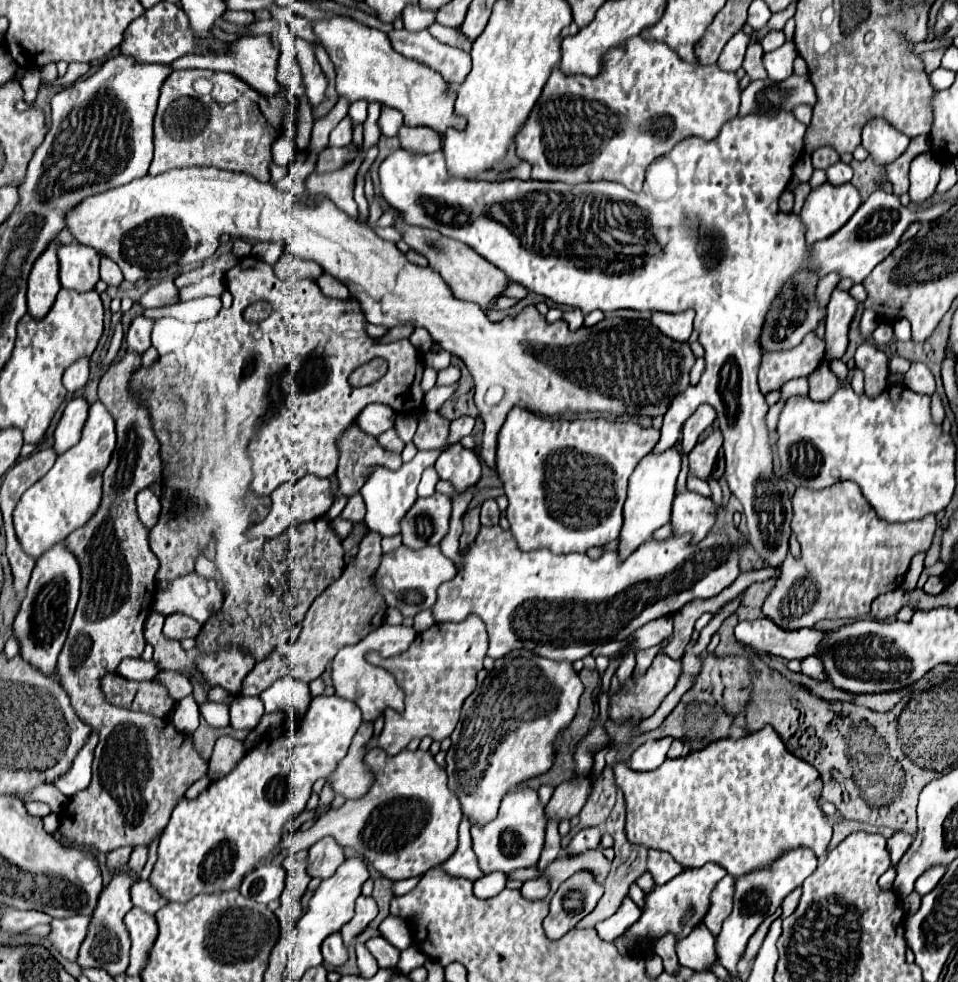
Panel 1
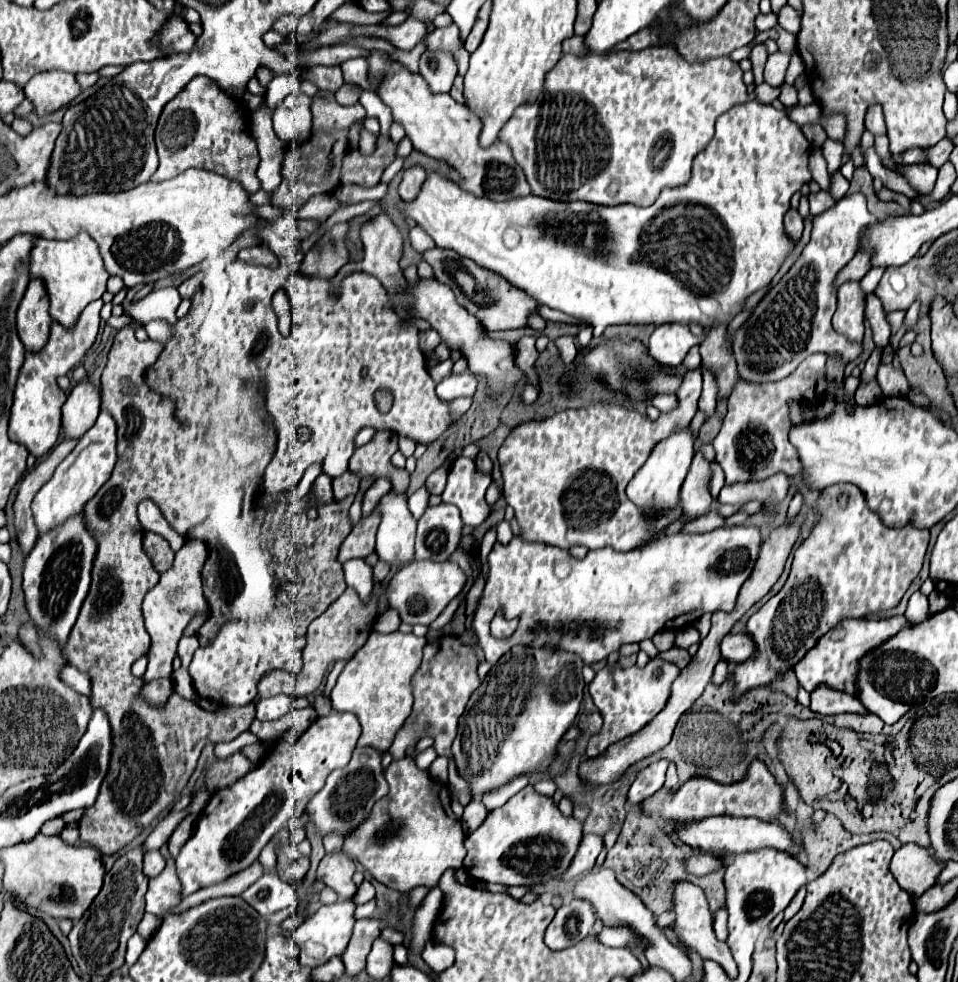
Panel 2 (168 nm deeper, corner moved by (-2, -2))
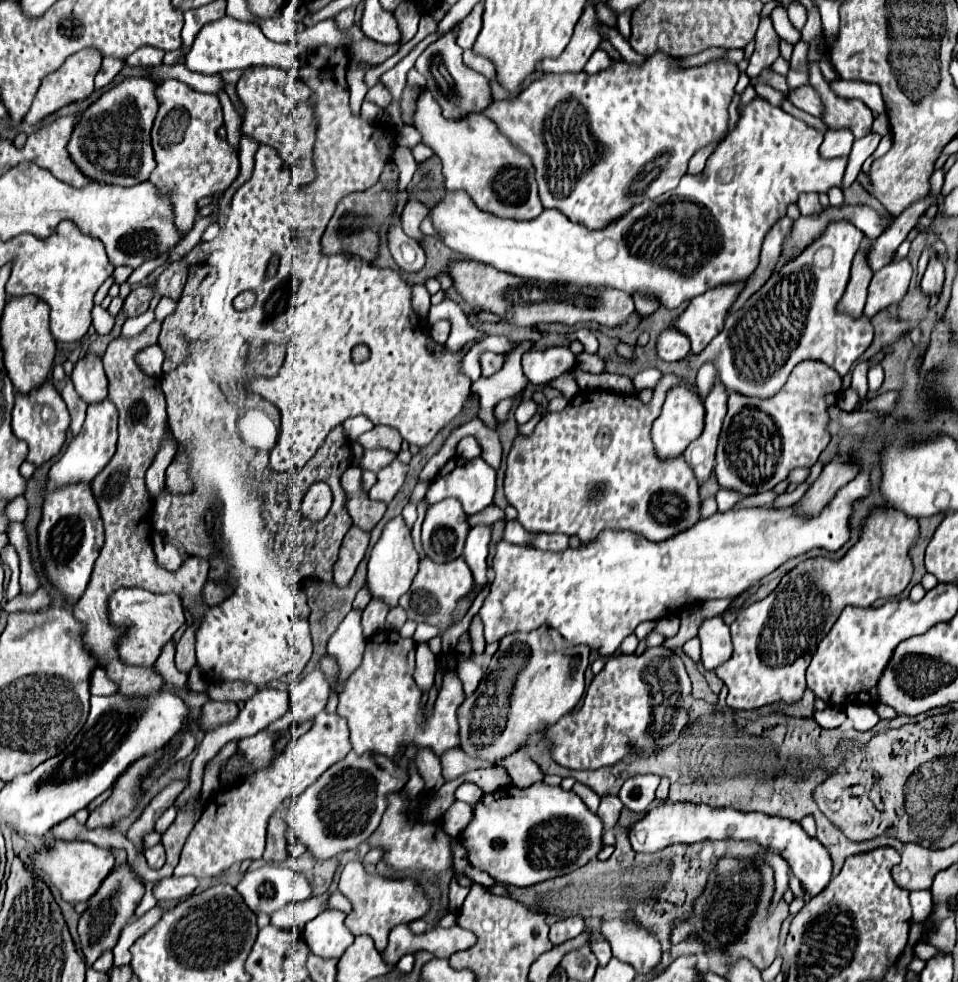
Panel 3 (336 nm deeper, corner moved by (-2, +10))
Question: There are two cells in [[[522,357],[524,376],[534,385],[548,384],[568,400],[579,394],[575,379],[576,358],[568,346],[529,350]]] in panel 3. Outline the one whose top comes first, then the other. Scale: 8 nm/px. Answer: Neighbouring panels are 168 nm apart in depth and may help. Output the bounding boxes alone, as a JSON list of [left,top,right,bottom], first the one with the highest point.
[[522,346,576,385],[548,366,580,399]]

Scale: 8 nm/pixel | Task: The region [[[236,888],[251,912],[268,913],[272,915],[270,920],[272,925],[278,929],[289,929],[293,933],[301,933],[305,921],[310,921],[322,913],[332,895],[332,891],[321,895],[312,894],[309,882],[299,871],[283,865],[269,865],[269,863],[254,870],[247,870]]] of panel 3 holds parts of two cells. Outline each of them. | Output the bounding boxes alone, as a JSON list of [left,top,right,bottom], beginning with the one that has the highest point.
[[236,863,312,915],[270,891,332,933]]

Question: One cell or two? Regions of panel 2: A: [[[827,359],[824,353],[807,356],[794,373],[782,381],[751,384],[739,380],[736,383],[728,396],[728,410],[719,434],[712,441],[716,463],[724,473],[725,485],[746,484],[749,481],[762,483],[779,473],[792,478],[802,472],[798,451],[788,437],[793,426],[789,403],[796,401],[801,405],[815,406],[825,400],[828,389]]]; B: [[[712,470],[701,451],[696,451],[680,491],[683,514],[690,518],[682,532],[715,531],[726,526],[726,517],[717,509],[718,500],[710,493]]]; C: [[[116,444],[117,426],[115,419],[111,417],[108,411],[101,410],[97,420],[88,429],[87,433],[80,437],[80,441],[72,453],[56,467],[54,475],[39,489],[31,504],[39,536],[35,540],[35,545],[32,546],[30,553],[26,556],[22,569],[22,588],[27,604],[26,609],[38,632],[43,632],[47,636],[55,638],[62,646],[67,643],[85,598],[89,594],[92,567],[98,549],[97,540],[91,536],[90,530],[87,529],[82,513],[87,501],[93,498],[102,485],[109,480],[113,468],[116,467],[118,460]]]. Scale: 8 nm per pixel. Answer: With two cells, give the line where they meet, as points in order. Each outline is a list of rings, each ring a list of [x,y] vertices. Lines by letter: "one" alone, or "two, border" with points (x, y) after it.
A: one
B: two, border (714, 500), (704, 512), (690, 520)
C: two, border (81, 514), (71, 515), (60, 524), (39, 535)

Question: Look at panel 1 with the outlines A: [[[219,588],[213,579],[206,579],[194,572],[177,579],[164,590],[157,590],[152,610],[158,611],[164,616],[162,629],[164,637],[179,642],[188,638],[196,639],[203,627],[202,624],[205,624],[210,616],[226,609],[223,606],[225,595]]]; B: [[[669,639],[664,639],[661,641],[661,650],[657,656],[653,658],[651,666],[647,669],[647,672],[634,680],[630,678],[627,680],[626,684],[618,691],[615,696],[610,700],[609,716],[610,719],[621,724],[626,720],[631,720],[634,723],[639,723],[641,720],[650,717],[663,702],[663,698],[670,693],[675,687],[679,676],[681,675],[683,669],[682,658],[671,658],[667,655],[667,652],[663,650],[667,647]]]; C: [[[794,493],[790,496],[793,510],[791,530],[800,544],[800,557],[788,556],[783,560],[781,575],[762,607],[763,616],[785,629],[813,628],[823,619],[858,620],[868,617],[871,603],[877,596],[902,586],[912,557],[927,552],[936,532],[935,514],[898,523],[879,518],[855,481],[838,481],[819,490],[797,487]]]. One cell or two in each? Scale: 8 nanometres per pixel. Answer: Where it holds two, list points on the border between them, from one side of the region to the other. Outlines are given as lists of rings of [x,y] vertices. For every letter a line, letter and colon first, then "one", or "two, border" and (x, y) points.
A: two, border (164, 617), (173, 612), (182, 612), (201, 624)
B: one
C: one

